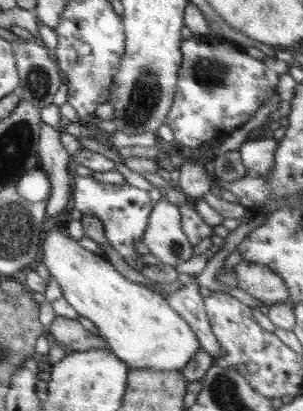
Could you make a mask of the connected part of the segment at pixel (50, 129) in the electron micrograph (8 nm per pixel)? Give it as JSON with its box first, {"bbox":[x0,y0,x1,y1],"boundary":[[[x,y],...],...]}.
{"bbox":[38,122,72,217],"boundary":[[[43,122],[38,139],[39,166],[44,170],[51,182],[51,194],[46,202],[46,215],[58,217],[69,204],[72,195],[72,182],[68,164],[70,156],[60,142],[57,128]]]}

